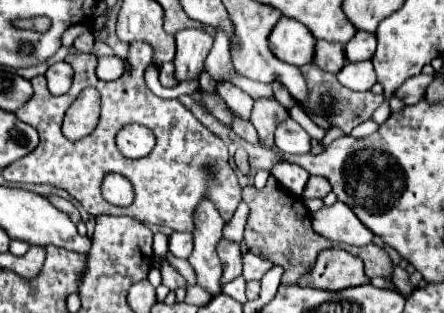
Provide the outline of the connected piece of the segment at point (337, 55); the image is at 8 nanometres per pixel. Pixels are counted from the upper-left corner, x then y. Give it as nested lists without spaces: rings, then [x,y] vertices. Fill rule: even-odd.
[[[316,40],[316,50],[314,50],[314,60],[316,66],[320,66],[322,70],[328,70],[332,74],[336,74],[344,64],[346,64],[346,56],[344,56],[344,46],[342,44],[332,44],[326,40]]]

